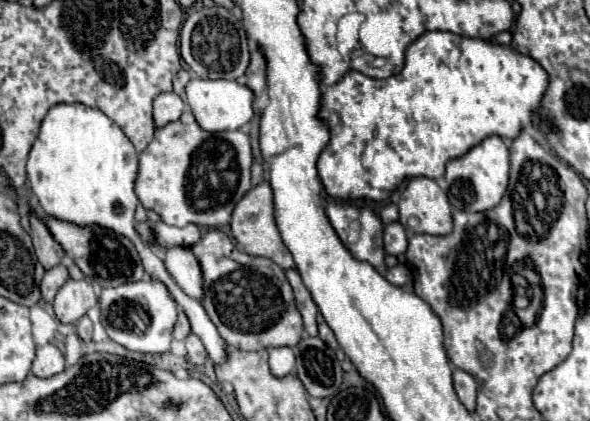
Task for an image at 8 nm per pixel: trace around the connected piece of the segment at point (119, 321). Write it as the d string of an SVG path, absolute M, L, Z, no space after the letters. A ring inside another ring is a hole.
M136 281L118 287L106 287L100 293L100 321L108 337L128 351L164 353L170 349L172 327L176 323L176 303L160 281Z

